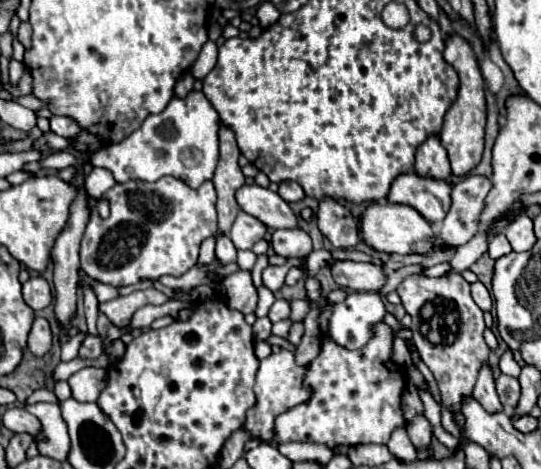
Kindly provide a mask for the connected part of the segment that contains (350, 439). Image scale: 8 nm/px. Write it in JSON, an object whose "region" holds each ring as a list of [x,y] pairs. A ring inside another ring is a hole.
{"region":[[[378,324],[374,328],[376,336],[362,348],[362,350],[346,350],[340,348],[336,342],[322,338],[322,352],[318,358],[308,366],[306,384],[312,386],[314,396],[310,402],[300,404],[276,418],[276,436],[274,444],[284,442],[318,442],[326,444],[328,448],[336,446],[360,446],[360,444],[386,444],[392,430],[404,424],[402,410],[400,410],[400,396],[406,386],[404,368],[392,362],[392,332],[386,324]]]}

